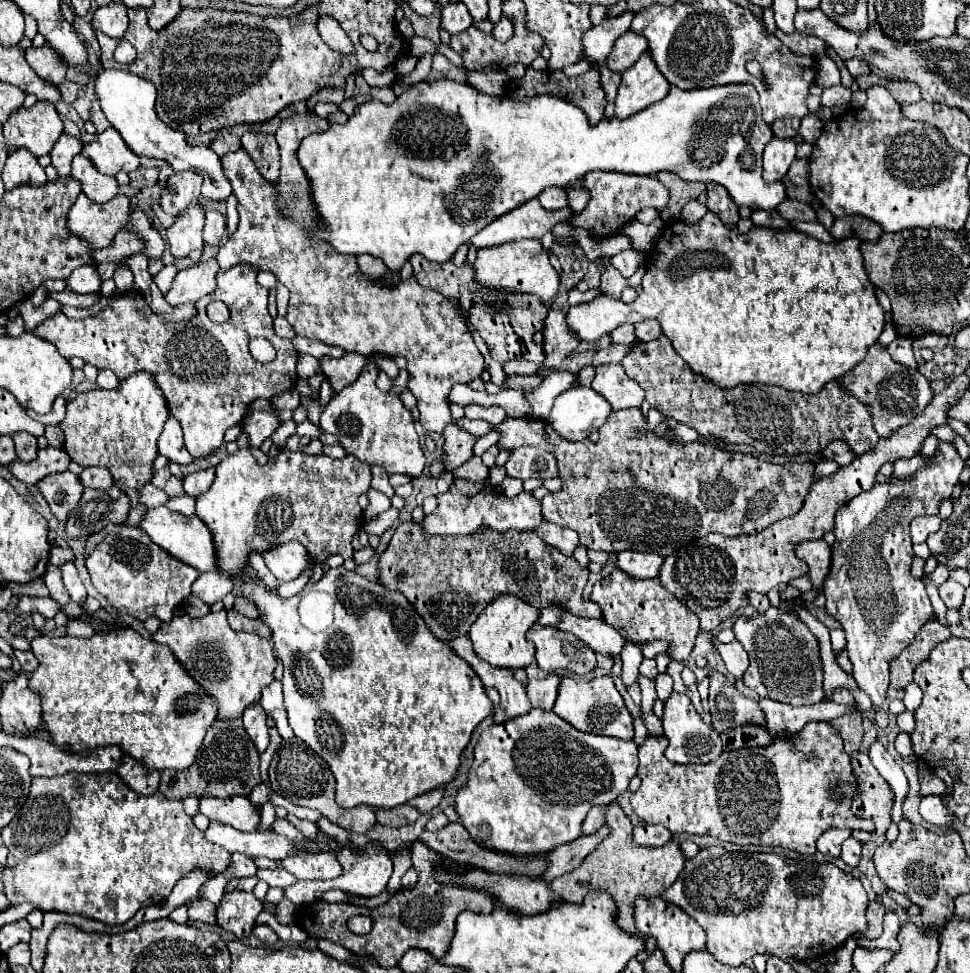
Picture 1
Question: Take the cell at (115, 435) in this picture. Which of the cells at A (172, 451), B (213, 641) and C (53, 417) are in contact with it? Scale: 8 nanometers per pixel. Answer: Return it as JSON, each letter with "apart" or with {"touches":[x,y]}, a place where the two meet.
{"A":{"touches":[160,434]},"B":"apart","C":{"touches":[65,413]}}

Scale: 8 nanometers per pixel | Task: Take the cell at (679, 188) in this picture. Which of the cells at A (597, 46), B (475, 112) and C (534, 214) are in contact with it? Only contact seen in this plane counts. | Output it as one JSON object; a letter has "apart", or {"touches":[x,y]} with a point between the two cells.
{"A":"apart","B":{"touches":[681,177]},"C":"apart"}

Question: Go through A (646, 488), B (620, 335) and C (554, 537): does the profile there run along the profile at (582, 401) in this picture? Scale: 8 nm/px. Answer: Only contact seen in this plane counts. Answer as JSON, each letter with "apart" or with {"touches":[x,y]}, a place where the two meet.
{"A":{"touches":[564,436]},"B":"apart","C":"apart"}

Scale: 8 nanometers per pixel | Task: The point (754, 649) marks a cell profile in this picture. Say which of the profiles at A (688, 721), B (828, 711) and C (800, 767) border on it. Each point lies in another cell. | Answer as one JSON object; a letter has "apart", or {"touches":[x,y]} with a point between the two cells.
{"A":"apart","B":{"touches":[789,703]},"C":"apart"}

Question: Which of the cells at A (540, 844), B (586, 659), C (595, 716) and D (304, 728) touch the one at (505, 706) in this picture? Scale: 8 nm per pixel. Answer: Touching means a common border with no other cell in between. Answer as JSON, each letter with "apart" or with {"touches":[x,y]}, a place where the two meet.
{"A":{"touches":[514,718]},"B":"apart","C":"apart","D":{"touches":[468,665]}}

